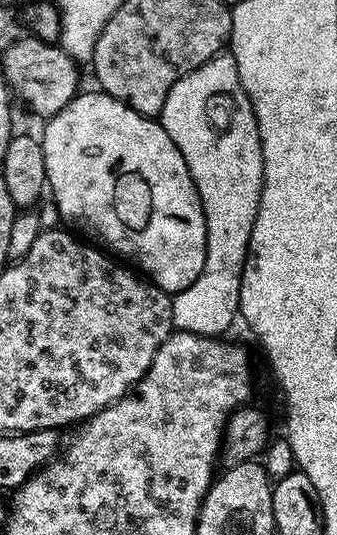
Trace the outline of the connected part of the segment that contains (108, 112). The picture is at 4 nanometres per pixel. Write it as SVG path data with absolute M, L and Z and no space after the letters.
M102 90L94 91L80 91L71 99L69 106L65 106L65 110L61 110L56 116L50 117L44 123L47 125L43 128L41 139L45 150L45 170L47 171L49 196L55 199L55 208L65 219L72 220L81 231L91 232L92 238L90 237L90 239L102 245L108 253L114 254L116 257L124 256L124 258L119 257L124 261L136 260L140 268L138 271L158 288L169 294L185 290L189 286L193 286L193 282L197 282L197 278L205 266L205 250L207 249L205 214L201 206L201 198L197 194L197 186L189 174L189 166L185 166L185 158L181 158L181 150L177 150L177 146L173 146L173 138L169 138L169 134L165 134L163 125L159 123L158 119L137 114L137 110L117 102L117 98L108 96Z

